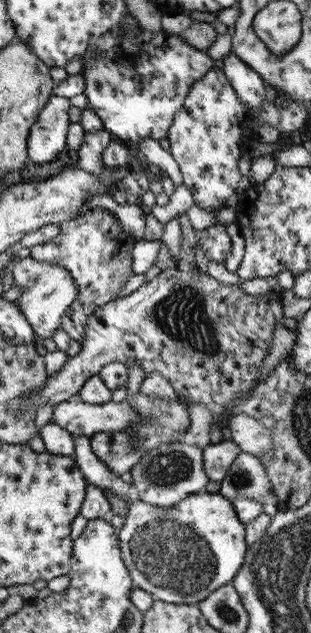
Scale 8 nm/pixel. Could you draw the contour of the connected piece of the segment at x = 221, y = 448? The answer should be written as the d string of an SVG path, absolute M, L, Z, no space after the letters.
M226 438L220 443L211 445L209 444L203 449L205 452L205 469L208 477L215 482L221 482L229 467L242 450L238 444Z

